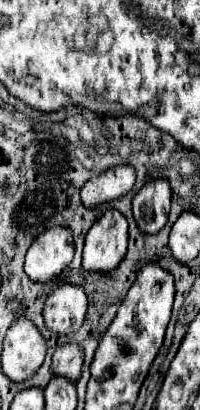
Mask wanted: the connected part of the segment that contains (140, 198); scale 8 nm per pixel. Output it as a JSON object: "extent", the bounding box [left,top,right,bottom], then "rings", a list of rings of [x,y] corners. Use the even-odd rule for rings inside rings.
{"extent":[132,178,170,234],"rings":[[[166,178],[146,182],[132,200],[134,218],[144,234],[158,234],[170,212],[170,182]]]}

